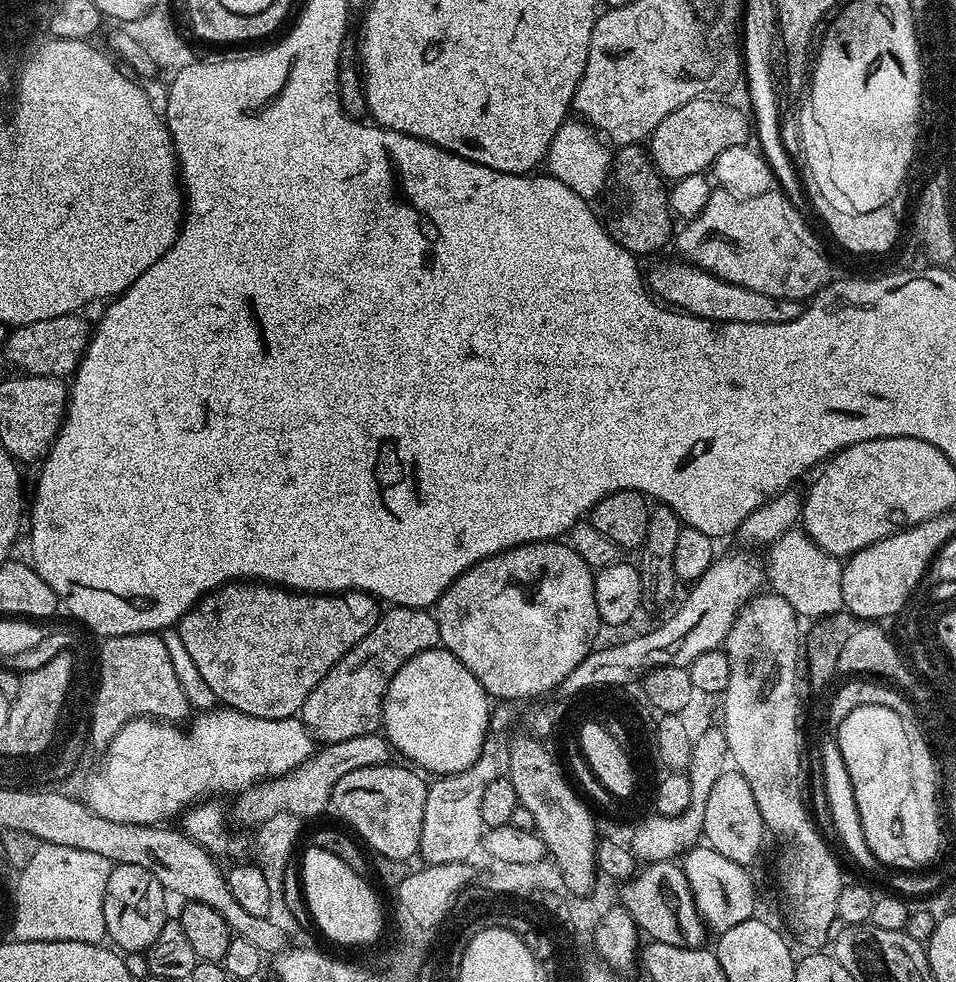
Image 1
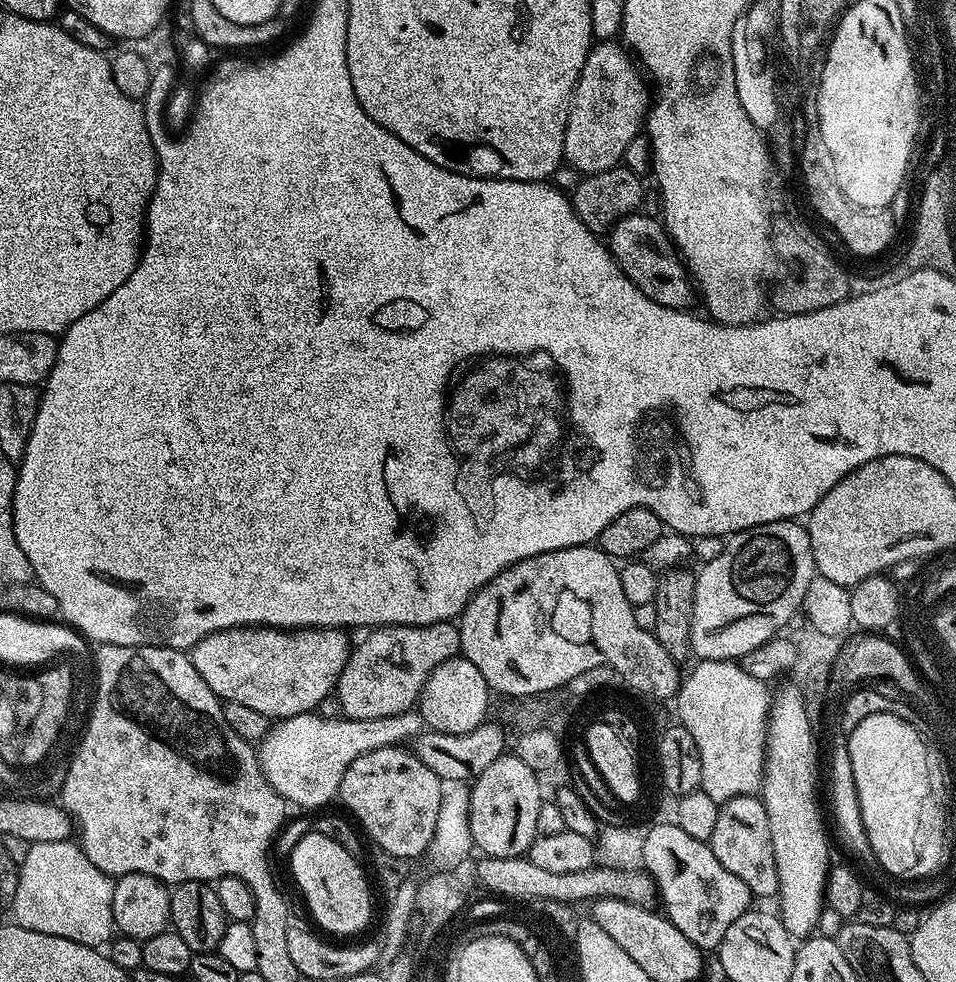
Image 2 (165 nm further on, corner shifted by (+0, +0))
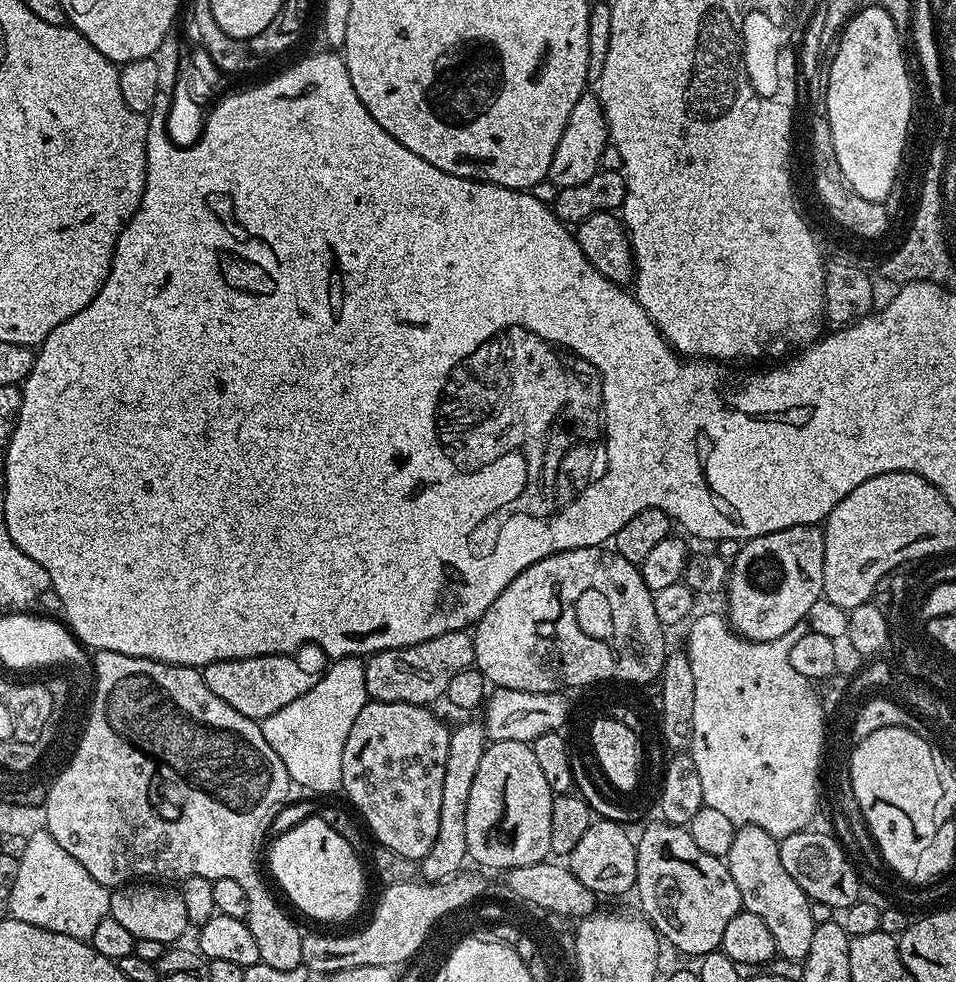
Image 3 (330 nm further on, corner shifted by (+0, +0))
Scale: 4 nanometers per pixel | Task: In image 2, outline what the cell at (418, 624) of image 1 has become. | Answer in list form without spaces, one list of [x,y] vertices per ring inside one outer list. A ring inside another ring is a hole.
[[[440,620],[436,624],[426,626],[394,626],[387,628],[374,628],[367,633],[368,636],[360,645],[353,647],[348,653],[348,664],[336,683],[334,700],[340,703],[339,711],[347,719],[361,720],[362,718],[390,718],[403,712],[413,711],[414,705],[420,699],[420,691],[430,674],[442,662],[452,660],[460,651],[460,630],[455,623]]]

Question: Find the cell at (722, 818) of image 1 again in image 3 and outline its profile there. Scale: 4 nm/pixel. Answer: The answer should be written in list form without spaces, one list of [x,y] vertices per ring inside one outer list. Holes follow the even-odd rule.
[[[741,824],[734,834],[734,843],[730,845],[726,863],[730,878],[734,878],[734,886],[738,886],[743,911],[758,914],[758,918],[766,922],[770,934],[774,934],[774,946],[781,957],[803,962],[810,954],[811,939],[817,925],[814,918],[810,918],[812,901],[802,886],[798,886],[798,882],[786,874],[786,866],[782,866],[780,840],[766,834],[762,826]]]

